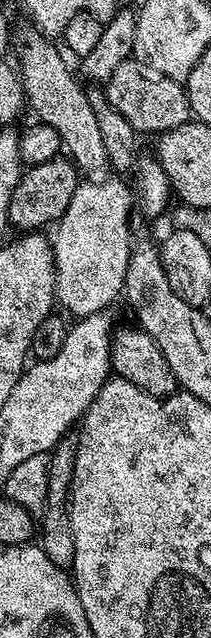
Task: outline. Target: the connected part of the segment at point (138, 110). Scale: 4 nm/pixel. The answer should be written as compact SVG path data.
M133 60L119 64L104 87L104 92L105 98L138 132L146 130L153 136L160 136L191 118L189 95L184 85L175 78L150 76Z

